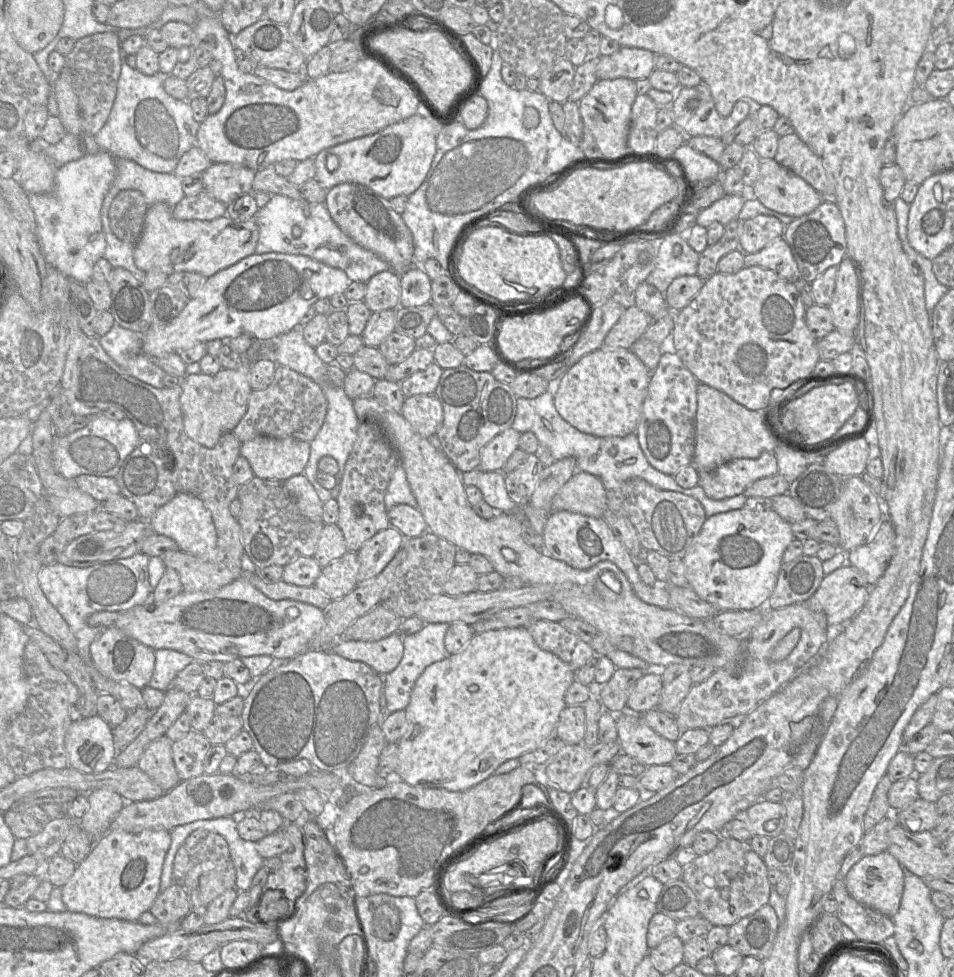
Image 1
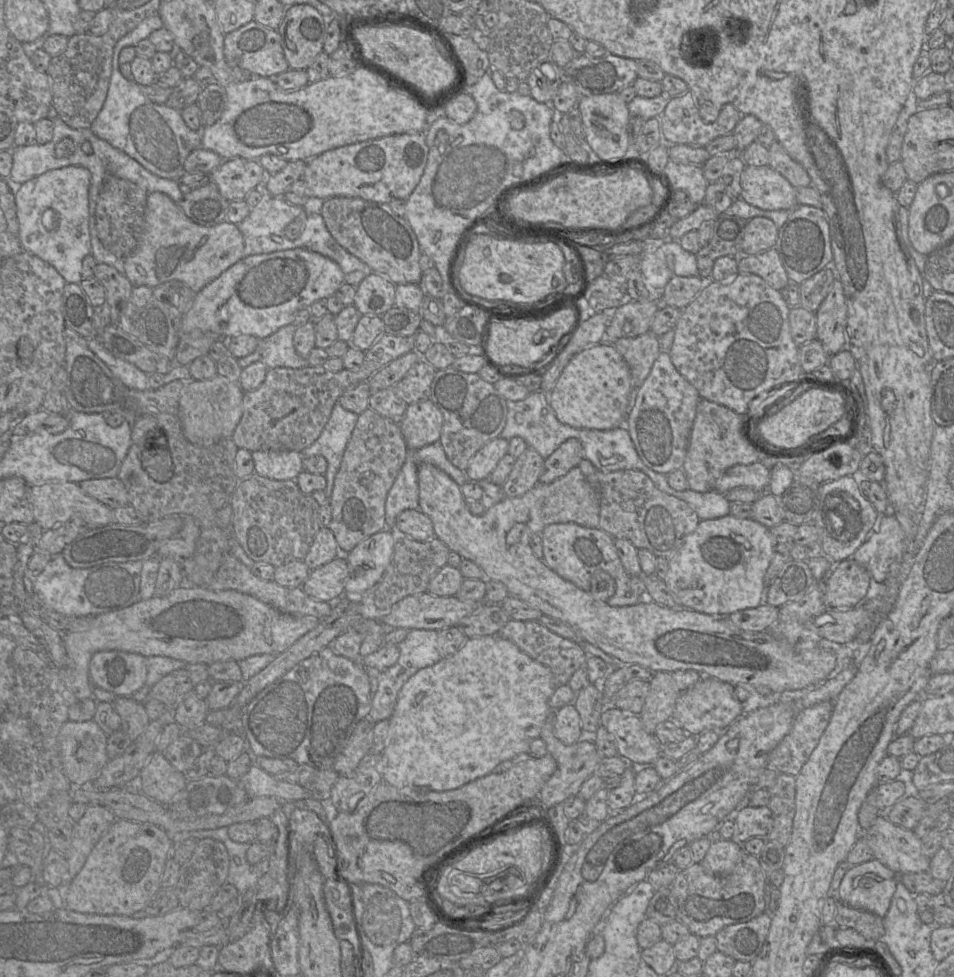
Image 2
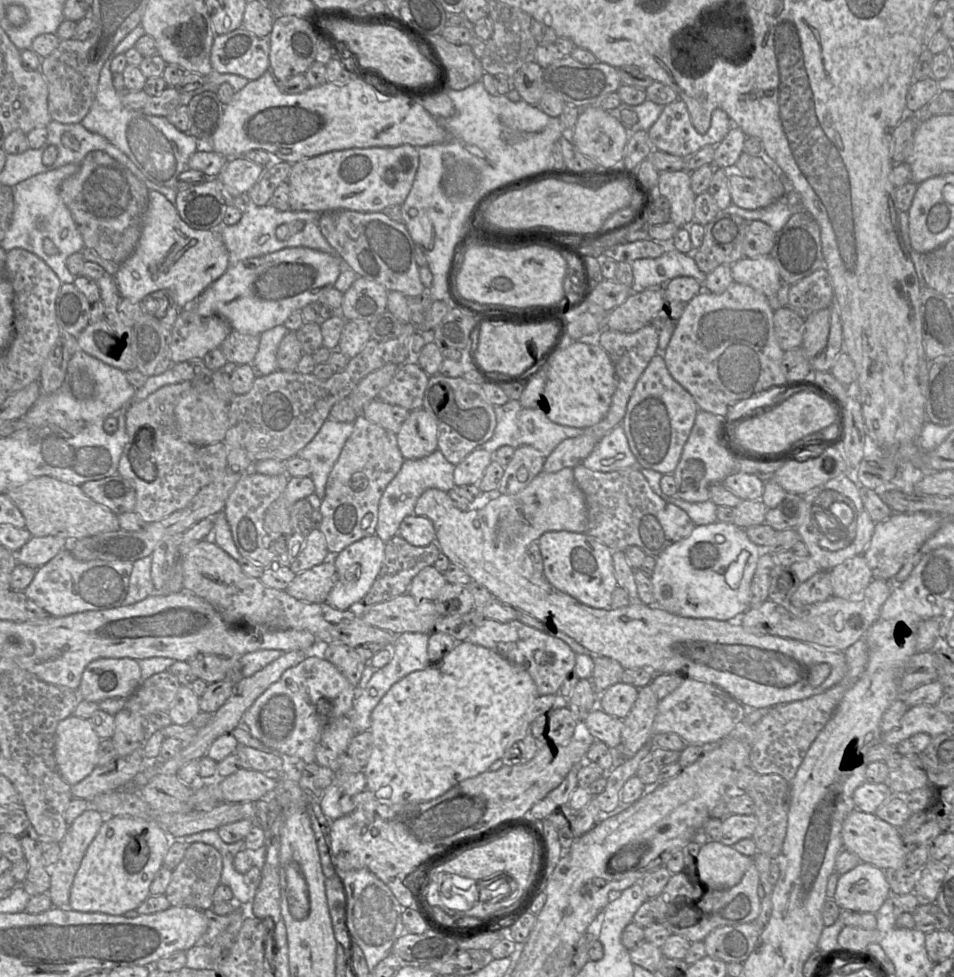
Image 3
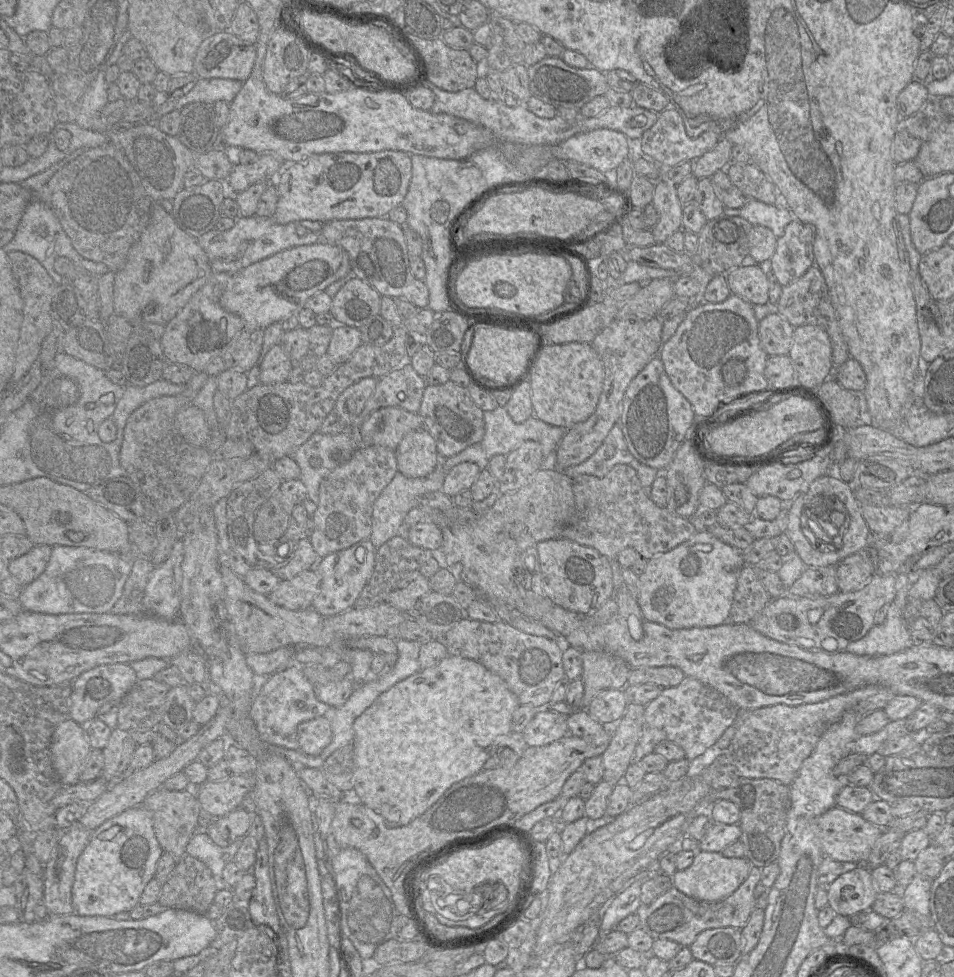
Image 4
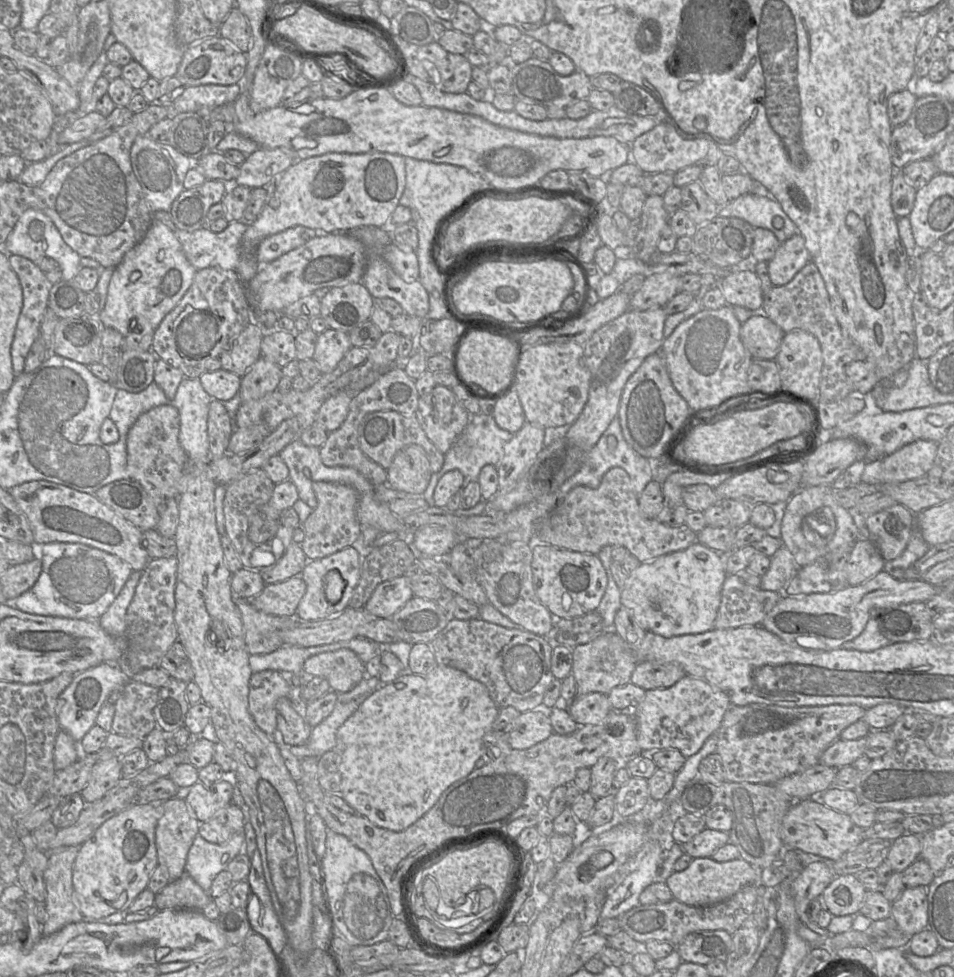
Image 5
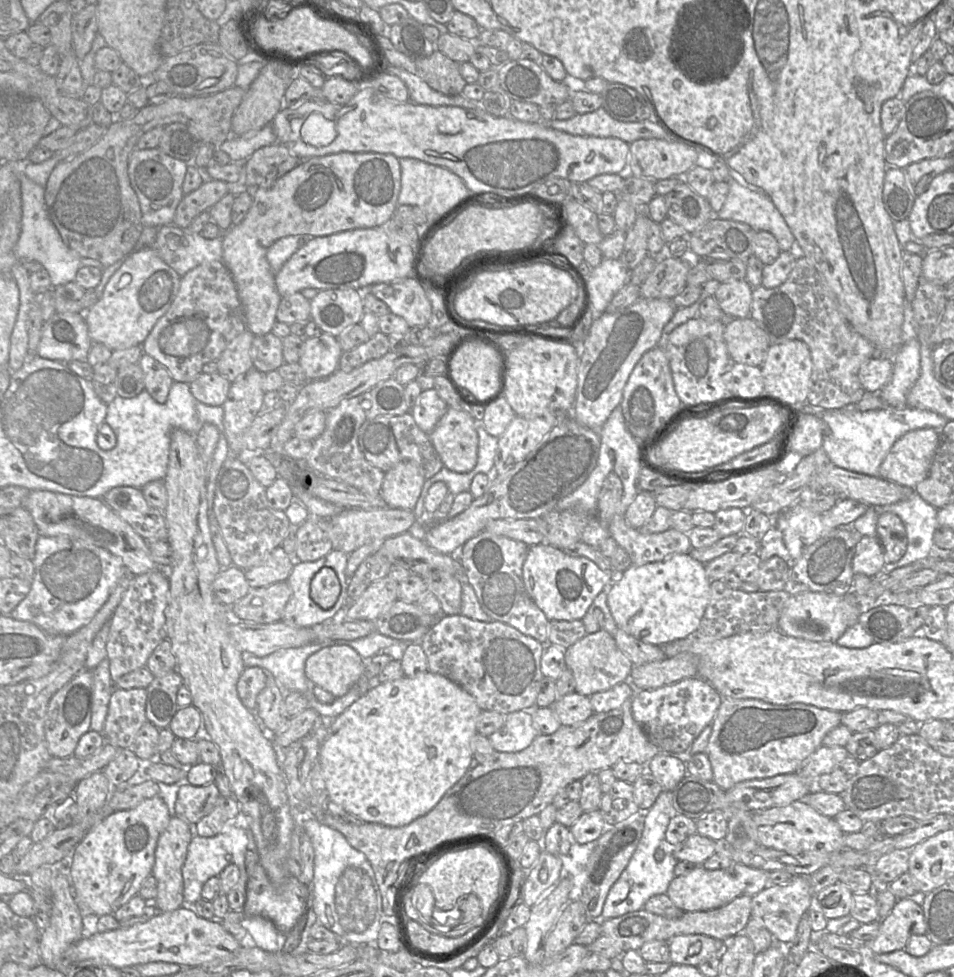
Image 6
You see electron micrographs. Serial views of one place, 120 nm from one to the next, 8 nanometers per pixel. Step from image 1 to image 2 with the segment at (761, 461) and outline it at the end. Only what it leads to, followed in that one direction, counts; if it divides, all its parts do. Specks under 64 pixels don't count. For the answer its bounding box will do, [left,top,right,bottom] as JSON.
[715,462,771,494]

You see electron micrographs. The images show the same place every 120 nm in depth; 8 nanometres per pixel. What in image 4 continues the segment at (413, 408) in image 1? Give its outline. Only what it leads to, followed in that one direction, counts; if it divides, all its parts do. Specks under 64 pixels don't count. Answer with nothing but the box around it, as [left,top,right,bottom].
[395,427,441,478]

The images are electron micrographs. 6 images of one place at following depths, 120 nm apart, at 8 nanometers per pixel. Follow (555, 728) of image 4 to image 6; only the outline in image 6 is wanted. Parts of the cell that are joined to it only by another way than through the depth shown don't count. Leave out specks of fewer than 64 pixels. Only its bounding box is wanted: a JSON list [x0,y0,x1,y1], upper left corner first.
[488,711,538,752]

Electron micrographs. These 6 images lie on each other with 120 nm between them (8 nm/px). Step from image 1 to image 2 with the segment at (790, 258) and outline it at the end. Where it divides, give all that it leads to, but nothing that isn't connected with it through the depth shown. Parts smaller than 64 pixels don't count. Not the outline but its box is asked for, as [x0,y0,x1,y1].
[738,248,789,291]

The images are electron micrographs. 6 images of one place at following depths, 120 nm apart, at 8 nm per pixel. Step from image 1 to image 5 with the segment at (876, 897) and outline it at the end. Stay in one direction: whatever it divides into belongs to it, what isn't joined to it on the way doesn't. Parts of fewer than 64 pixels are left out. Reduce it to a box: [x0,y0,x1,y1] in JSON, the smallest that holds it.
[821,875,866,916]

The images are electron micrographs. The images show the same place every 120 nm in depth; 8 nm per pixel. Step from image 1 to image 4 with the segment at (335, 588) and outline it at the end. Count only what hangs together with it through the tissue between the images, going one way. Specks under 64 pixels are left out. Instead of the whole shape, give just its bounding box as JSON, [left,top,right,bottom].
[268,569,320,610]

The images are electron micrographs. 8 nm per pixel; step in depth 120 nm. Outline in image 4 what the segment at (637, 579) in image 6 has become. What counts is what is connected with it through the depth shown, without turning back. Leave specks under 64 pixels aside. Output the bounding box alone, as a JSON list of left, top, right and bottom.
[637,531,746,629]

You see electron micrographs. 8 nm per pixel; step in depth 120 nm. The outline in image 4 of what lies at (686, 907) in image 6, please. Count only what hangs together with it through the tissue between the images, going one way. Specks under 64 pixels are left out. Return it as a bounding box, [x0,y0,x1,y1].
[672,851,752,902]

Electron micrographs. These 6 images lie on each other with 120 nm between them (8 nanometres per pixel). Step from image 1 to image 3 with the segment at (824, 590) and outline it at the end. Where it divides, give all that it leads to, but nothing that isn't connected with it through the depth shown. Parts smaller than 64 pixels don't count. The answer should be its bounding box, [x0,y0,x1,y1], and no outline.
[830,555,872,599]

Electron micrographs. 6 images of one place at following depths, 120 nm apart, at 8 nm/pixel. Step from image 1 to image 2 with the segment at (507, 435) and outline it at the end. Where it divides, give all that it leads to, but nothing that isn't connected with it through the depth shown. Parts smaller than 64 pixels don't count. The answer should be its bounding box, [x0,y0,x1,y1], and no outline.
[465,437,509,482]

